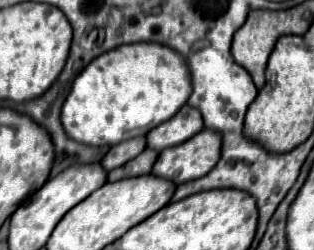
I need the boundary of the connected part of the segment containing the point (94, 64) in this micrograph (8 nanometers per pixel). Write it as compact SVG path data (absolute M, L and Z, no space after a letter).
M133 43L119 45L99 57L95 57L75 79L71 93L65 99L61 121L65 131L79 143L87 145L115 145L123 139L147 135L153 127L169 121L189 99L191 75L185 59L171 47L161 43Z

